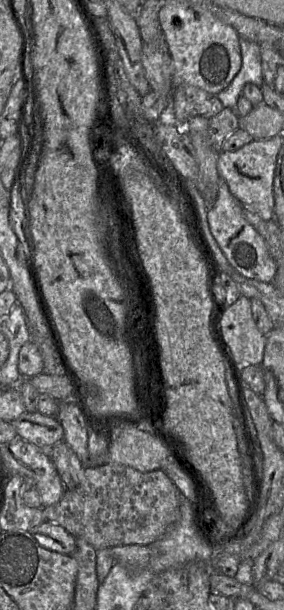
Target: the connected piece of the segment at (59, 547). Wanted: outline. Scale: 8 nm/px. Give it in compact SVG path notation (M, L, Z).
M45 520L28 531L37 542L52 551L71 555L76 548L76 539L64 527Z

